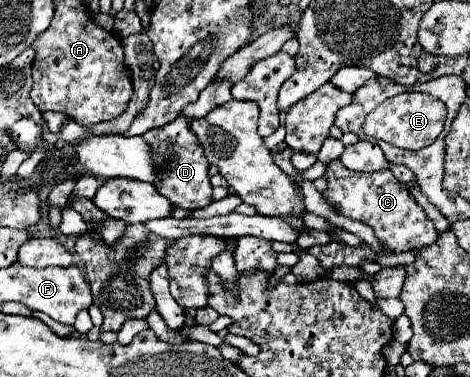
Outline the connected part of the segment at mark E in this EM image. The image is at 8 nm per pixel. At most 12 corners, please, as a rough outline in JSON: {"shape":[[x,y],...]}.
{"shape":[[408,91],[368,113],[362,131],[422,149],[440,135],[442,101]]}

